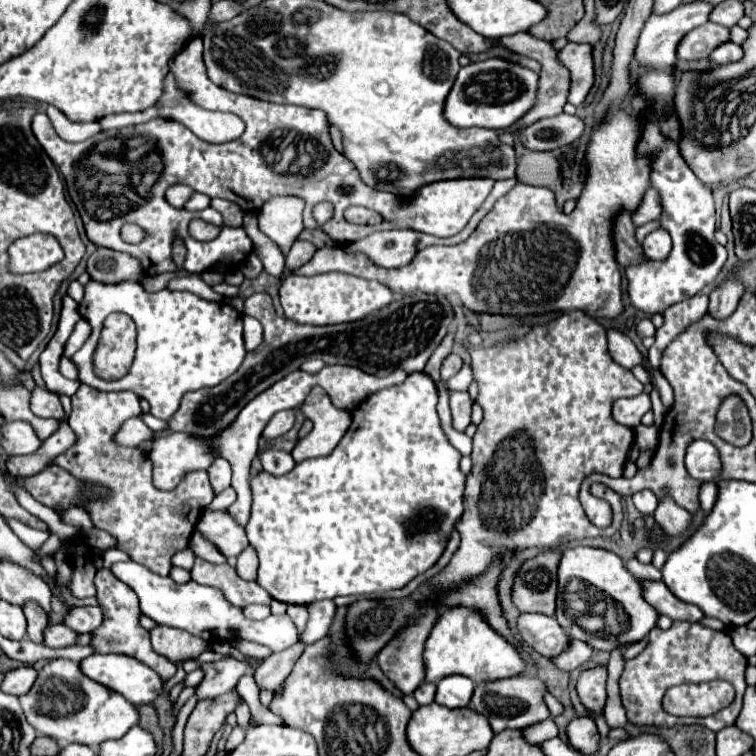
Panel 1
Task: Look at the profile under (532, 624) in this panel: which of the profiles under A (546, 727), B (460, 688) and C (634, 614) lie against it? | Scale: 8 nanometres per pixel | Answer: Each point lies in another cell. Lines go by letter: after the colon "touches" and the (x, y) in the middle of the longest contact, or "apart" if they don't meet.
A: apart
B: apart
C: touches (562, 627)

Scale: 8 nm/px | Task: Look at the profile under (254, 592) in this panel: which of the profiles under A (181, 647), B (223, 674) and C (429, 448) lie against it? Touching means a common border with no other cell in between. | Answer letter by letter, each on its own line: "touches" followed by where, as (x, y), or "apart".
A: apart
B: apart
C: touches (264, 589)

